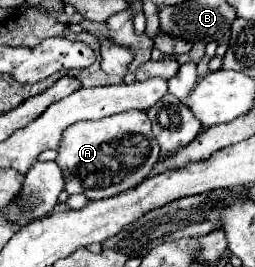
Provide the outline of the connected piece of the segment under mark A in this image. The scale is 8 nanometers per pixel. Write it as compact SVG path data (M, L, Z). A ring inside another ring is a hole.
M123 111L67 127L57 153L55 163L63 171L65 191L69 195L83 193L87 199L105 199L141 183L159 159L159 145L145 111Z

